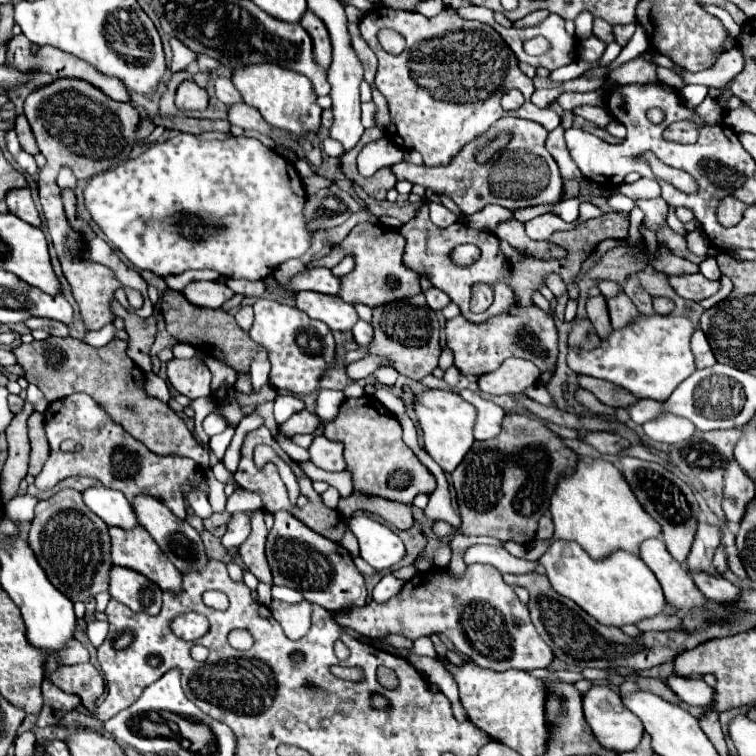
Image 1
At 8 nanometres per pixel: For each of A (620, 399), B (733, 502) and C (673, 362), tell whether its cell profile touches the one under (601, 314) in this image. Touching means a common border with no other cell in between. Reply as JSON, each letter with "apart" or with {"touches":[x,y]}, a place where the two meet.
{"A":"apart","B":"apart","C":{"touches":[609,336]}}

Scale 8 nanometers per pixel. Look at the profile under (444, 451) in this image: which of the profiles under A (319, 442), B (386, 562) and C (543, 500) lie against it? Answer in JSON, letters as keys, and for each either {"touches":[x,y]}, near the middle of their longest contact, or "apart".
{"A":"apart","B":"apart","C":{"touches":[464,456]}}

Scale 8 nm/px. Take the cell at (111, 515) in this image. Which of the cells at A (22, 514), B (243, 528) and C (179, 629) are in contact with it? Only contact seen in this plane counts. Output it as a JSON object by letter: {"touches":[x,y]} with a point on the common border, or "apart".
{"A":"apart","B":"apart","C":"apart"}

